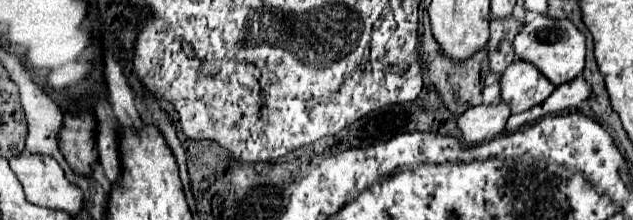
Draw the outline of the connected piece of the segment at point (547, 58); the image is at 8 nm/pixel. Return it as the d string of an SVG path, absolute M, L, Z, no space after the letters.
M535 17L531 23L525 23L513 41L515 57L527 63L533 63L553 85L567 83L575 79L585 65L585 37L583 33L567 19L553 21L549 17Z

